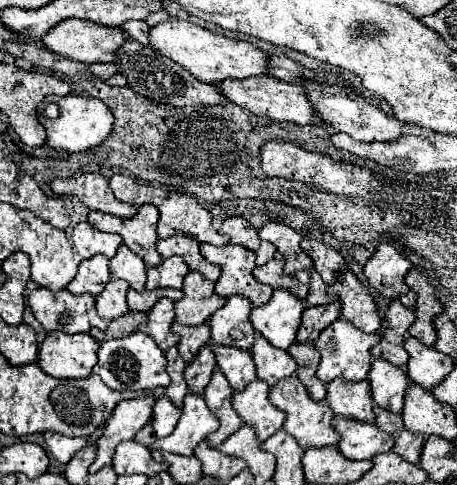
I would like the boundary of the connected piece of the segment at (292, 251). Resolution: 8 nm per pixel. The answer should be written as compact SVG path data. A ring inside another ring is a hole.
M267 222L259 230L261 240L269 240L285 258L285 272L295 274L297 270L313 268L313 260L305 256L301 248L301 234L283 222Z

